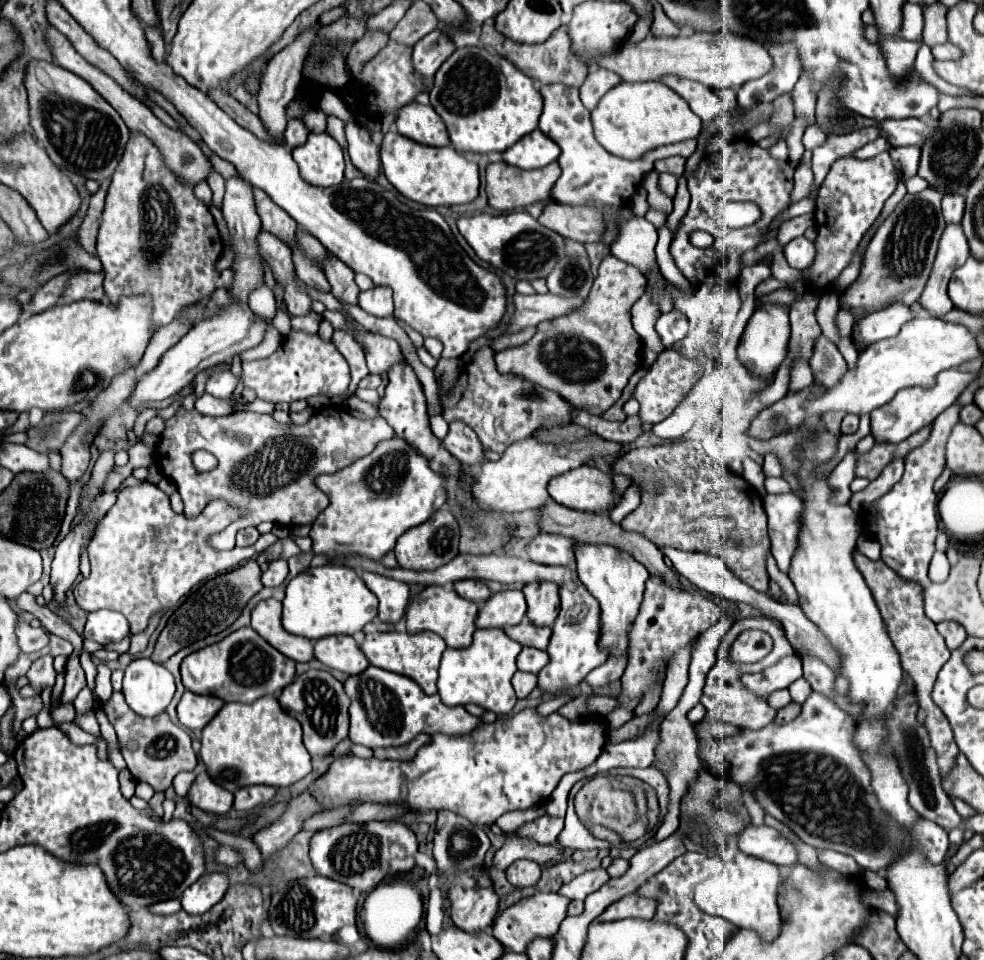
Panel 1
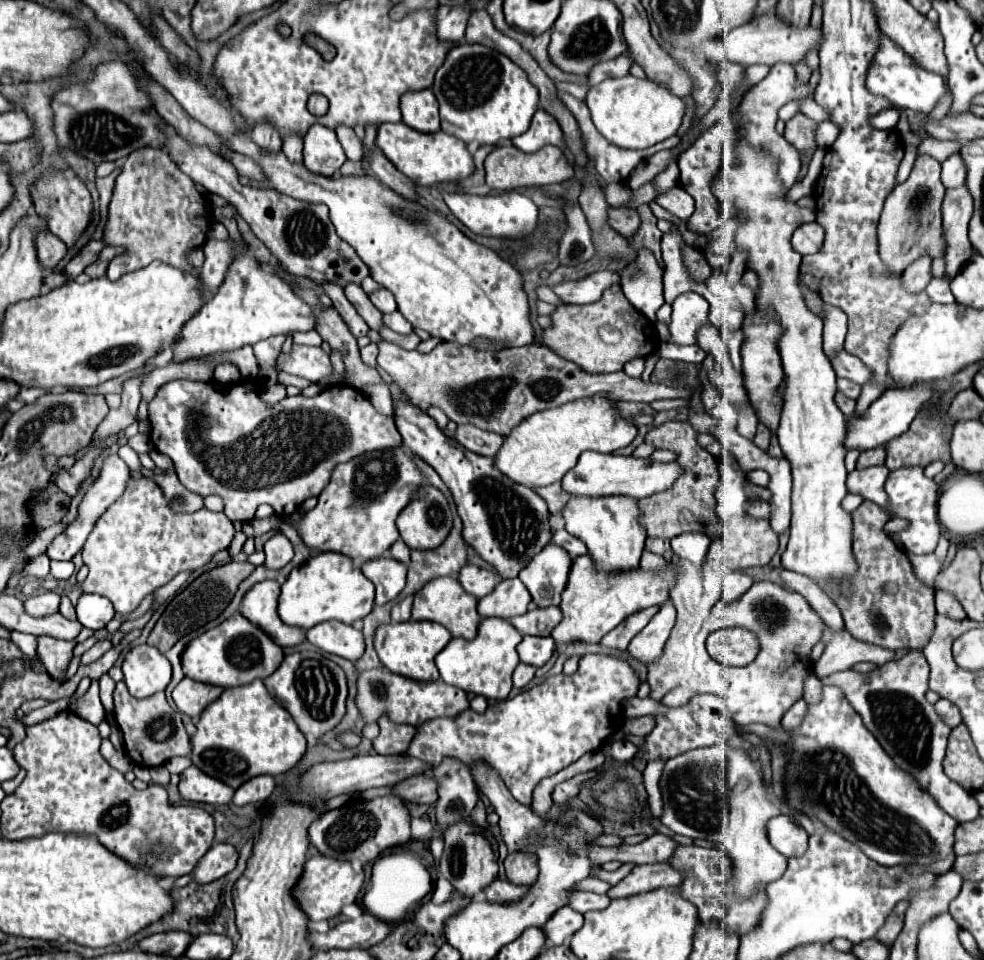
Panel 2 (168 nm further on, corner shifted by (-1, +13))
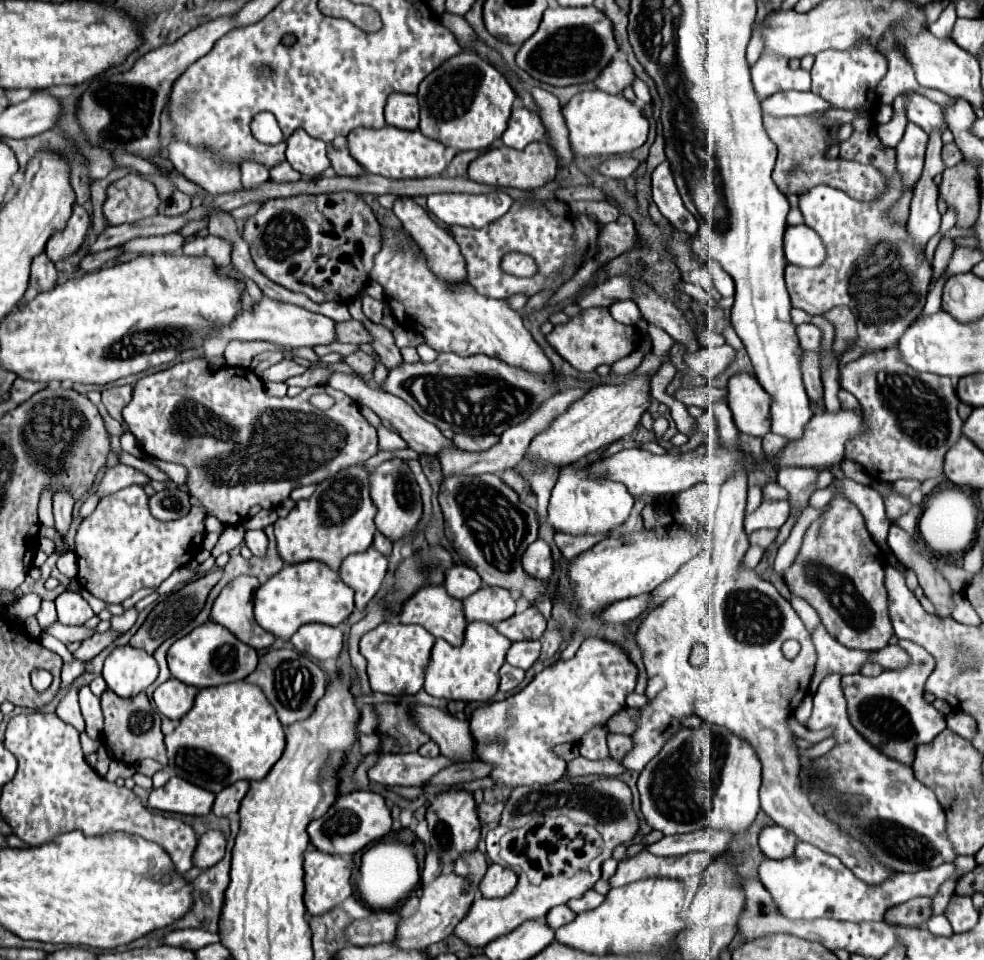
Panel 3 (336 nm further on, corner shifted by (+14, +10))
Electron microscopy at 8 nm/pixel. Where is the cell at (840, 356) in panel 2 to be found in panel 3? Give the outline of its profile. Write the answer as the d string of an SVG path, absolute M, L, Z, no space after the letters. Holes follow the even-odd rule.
M888 348L872 354L864 354L862 358L850 362L842 370L842 388L854 394L864 412L864 432L850 438L846 444L844 458L858 462L864 472L872 480L896 482L900 478L910 478L924 482L934 476L942 476L944 456L946 452L960 440L962 436L962 418L958 416L958 396L950 378L940 378L936 374L926 374L910 368L902 358L898 348Z

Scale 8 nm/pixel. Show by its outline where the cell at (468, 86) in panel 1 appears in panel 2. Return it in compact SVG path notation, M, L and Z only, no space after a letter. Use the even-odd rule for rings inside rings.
M461 41L447 53L433 83L433 93L441 109L441 129L465 143L479 141L481 145L497 145L503 139L513 139L527 131L533 113L539 109L539 91L503 53Z

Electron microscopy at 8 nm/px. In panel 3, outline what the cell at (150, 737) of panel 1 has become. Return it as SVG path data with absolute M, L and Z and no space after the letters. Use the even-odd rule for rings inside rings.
M106 690L100 698L102 714L104 714L104 742L114 750L114 758L124 764L136 764L144 758L152 758L166 766L166 746L164 746L164 734L160 730L160 714L152 708L150 700L144 692L120 698L112 690Z

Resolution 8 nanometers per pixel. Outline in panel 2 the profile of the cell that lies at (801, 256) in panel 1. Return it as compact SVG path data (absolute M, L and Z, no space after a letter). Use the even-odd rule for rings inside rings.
M817 223L801 225L799 229L795 229L795 233L791 237L791 245L797 253L811 255L811 253L819 251L819 247L823 245L823 229Z

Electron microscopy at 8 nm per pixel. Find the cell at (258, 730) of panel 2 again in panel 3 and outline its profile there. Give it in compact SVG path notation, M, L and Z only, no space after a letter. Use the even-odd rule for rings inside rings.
M244 680L204 688L172 734L166 736L168 770L204 790L220 792L238 780L262 780L284 750L284 730L258 686Z

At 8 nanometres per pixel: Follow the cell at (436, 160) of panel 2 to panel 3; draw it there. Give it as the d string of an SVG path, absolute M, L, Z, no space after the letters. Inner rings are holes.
M384 126L380 130L370 128L356 128L348 136L348 150L350 156L364 166L366 172L378 174L384 178L428 178L438 176L446 168L444 150L446 146L438 140L426 138L420 130L400 130L394 126Z

